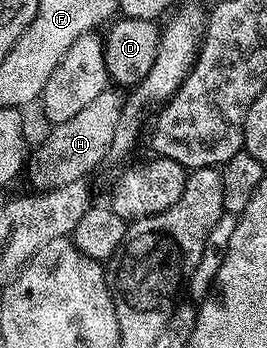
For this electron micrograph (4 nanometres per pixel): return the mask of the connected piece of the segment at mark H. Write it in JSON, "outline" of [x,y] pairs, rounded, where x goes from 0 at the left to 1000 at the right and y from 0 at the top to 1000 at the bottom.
{"outline":[[[401,253],[326,299],[326,310],[266,345],[236,345],[195,365],[199,374],[139,422],[120,422],[101,454],[101,503],[127,549],[217,546],[251,529],[330,514],[333,497],[382,463],[404,457],[416,399],[431,394],[431,365],[446,322],[461,322],[468,296],[457,261]]]}

